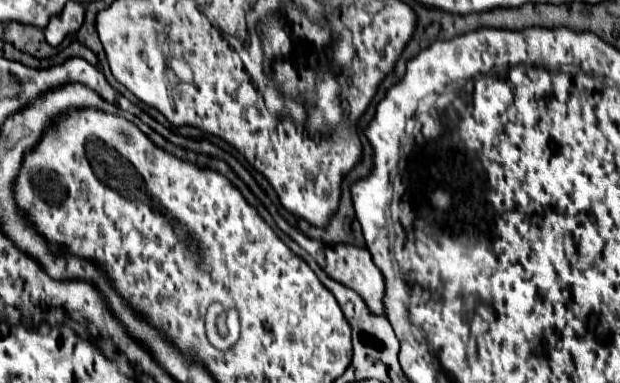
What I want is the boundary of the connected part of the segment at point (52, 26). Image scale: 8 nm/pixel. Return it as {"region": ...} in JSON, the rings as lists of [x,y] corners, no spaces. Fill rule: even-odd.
{"region":[[[52,16],[52,20],[50,20],[50,24],[46,26],[44,34],[46,34],[46,40],[48,40],[50,46],[58,46],[58,44],[62,44],[62,40],[68,36],[66,30],[62,28],[60,16]]]}

